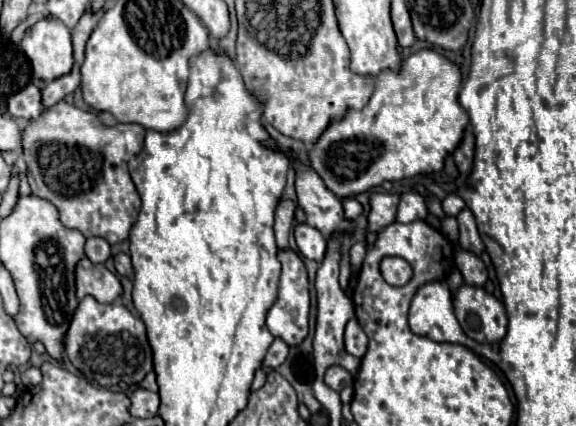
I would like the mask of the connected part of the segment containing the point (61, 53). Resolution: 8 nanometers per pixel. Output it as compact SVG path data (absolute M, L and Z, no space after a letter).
M58 19L36 23L22 39L22 51L31 63L33 77L46 83L68 75L74 67L72 35Z

